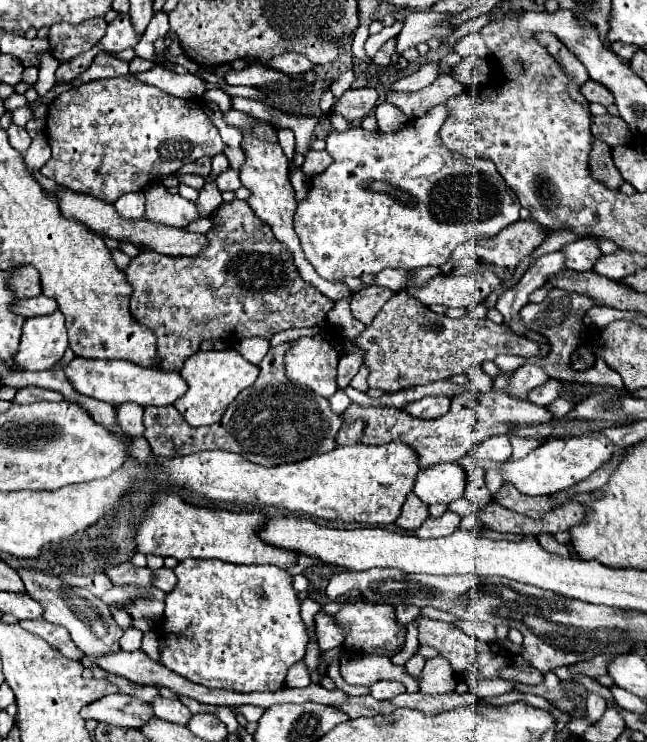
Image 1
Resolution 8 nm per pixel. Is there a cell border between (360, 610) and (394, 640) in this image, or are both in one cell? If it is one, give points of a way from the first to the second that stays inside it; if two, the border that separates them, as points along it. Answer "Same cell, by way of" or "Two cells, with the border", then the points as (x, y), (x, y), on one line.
Same cell, by way of (380, 622)

